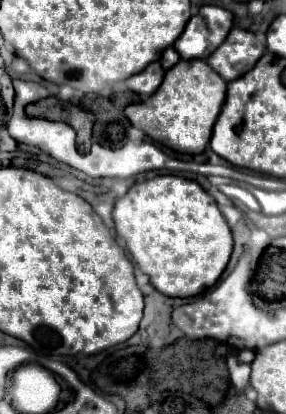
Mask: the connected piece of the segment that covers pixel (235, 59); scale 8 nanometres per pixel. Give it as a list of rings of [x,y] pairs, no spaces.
[[[232,29],[228,39],[208,57],[208,65],[222,75],[224,81],[232,81],[254,67],[262,57],[266,45],[244,29]]]

